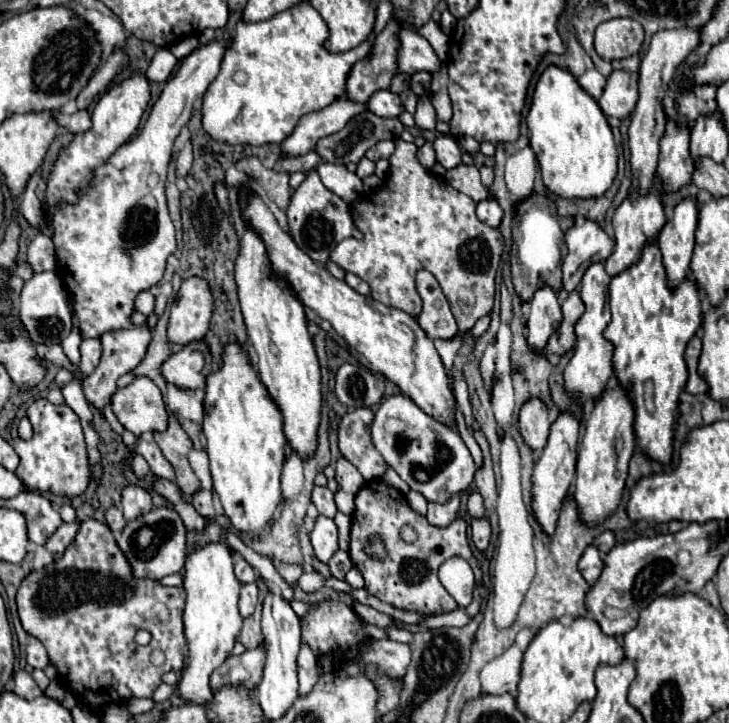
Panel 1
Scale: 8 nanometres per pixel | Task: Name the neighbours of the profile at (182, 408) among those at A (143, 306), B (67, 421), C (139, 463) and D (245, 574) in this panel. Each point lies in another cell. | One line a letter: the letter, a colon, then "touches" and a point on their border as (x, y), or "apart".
A: apart
B: apart
C: apart
D: apart

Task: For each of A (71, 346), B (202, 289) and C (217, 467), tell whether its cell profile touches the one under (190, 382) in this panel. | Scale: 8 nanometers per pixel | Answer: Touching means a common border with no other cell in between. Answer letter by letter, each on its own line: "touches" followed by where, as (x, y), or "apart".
A: apart
B: touches (193, 341)
C: touches (205, 380)

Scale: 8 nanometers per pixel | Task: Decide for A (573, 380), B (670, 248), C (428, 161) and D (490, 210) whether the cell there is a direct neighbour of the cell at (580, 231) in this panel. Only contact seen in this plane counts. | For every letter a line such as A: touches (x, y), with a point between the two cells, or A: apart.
A: touches (585, 271)
B: apart
C: apart
D: apart

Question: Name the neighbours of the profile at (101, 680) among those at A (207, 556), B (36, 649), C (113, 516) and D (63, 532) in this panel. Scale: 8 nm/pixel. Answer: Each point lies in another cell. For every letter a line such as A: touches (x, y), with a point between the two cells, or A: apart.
A: touches (183, 628)
B: touches (43, 646)
C: touches (109, 528)
D: touches (73, 539)

